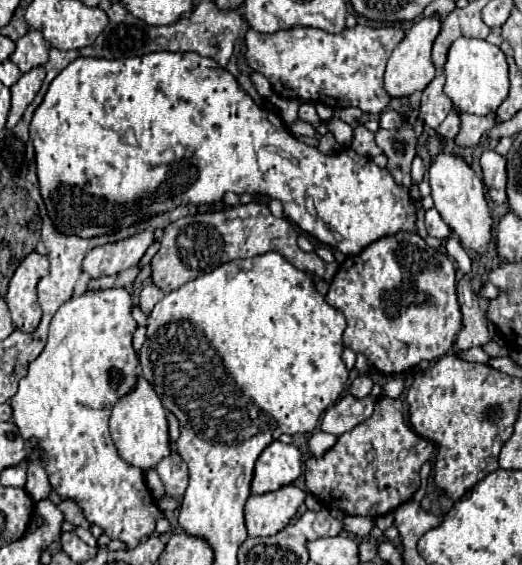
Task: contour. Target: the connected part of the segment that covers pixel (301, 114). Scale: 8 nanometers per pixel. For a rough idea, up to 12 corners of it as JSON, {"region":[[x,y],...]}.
{"region":[[302,103],[298,117],[310,124],[320,123],[314,103]]}

